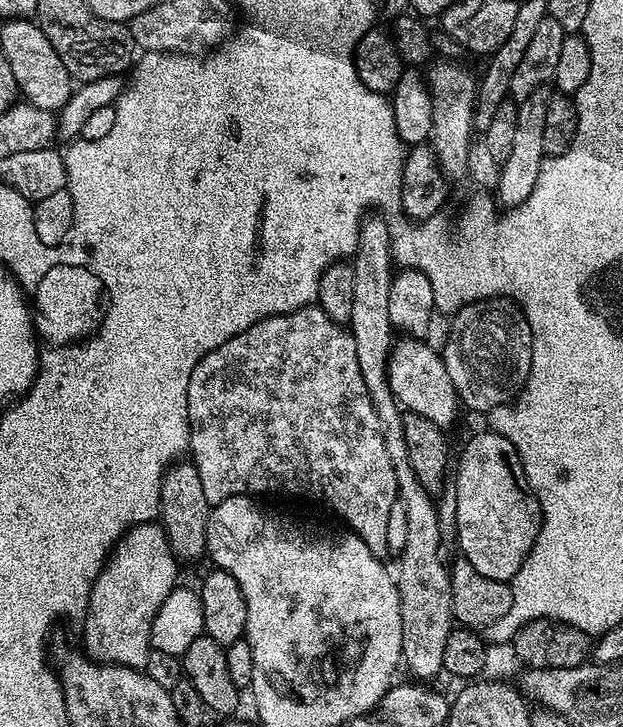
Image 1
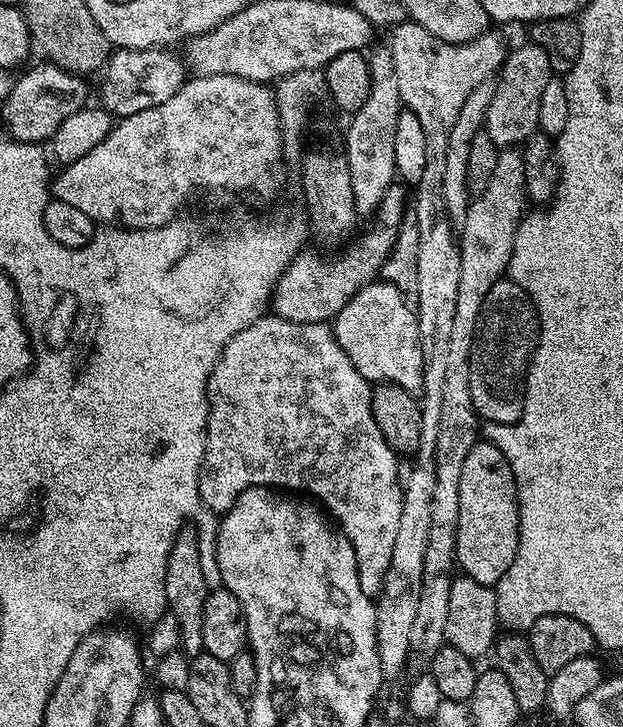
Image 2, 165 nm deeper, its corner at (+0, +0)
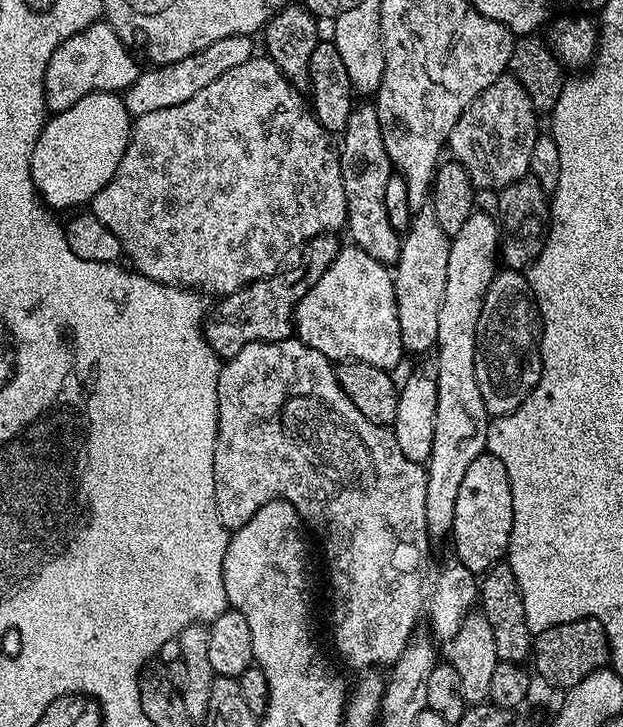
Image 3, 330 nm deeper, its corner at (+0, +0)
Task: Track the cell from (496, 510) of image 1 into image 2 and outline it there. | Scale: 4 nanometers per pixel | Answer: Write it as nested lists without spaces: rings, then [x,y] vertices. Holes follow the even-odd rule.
[[[478,442],[470,450],[462,466],[462,478],[458,485],[458,538],[456,539],[456,563],[463,575],[474,578],[474,582],[494,586],[510,570],[514,554],[518,554],[520,541],[520,507],[516,497],[516,479],[506,462],[506,454],[498,446]]]

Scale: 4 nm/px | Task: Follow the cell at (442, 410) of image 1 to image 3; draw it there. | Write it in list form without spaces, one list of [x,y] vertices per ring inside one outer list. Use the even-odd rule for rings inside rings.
[[[347,247],[337,251],[332,265],[301,298],[294,313],[295,335],[333,362],[343,358],[385,370],[395,369],[395,364],[406,356],[406,349],[400,337],[393,273],[370,258],[366,250]]]

